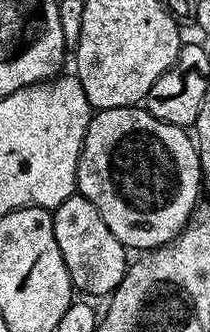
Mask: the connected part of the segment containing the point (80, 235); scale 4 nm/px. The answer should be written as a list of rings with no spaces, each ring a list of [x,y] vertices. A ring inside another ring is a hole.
[[[79,195],[67,197],[57,209],[51,210],[54,223],[54,239],[58,239],[58,251],[66,263],[66,271],[72,280],[73,290],[89,298],[107,298],[115,293],[126,275],[130,264],[130,253],[123,243],[106,227],[106,219],[98,215],[98,207],[90,199]]]

